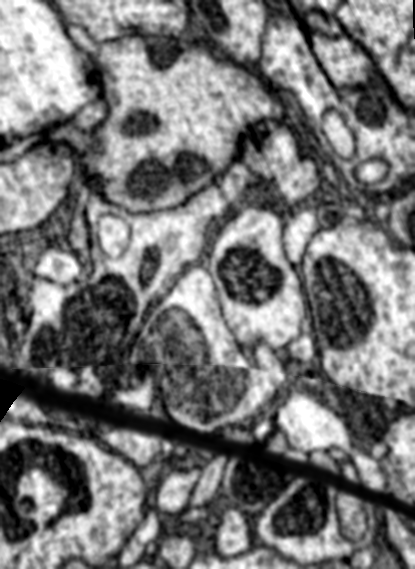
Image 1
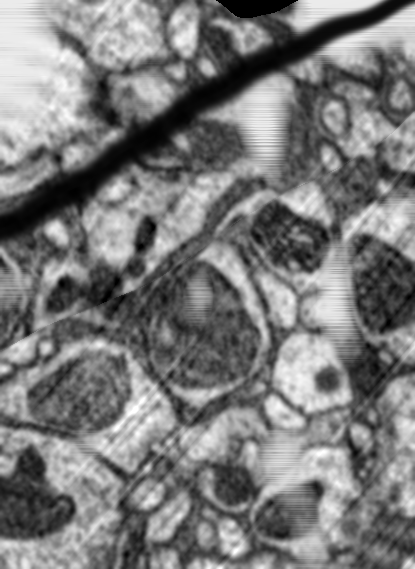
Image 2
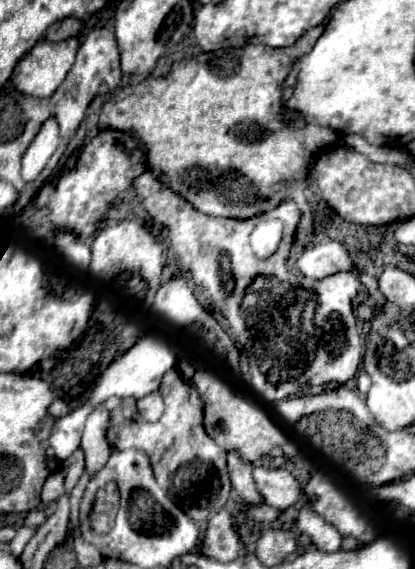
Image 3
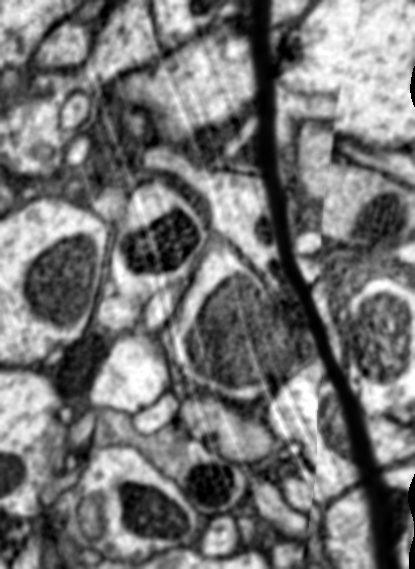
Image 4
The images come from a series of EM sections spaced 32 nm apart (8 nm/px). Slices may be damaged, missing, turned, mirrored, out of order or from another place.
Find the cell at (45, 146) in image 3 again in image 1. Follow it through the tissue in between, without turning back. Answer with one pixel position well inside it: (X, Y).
(335, 128)

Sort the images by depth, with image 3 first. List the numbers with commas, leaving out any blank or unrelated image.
3, 1, 4, 2

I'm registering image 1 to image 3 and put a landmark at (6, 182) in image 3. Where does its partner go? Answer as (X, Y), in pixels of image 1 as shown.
(367, 159)

